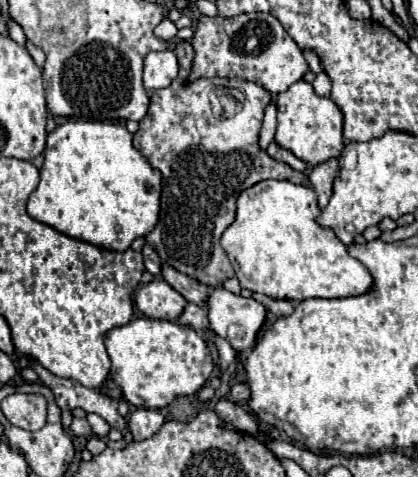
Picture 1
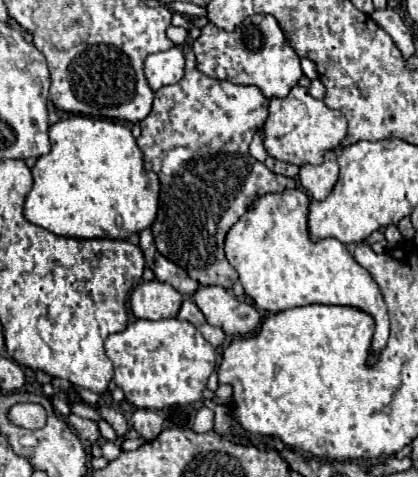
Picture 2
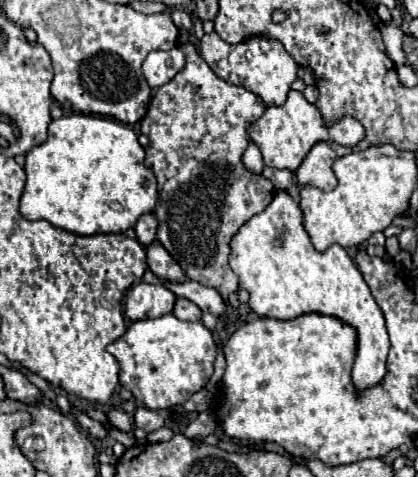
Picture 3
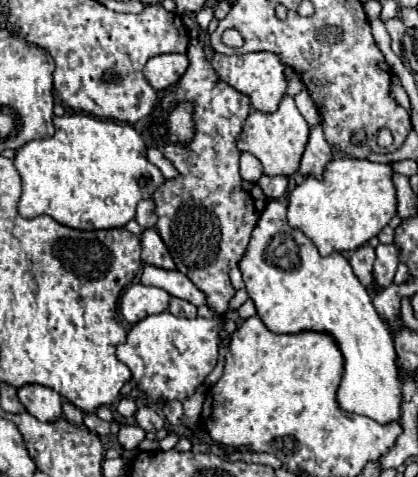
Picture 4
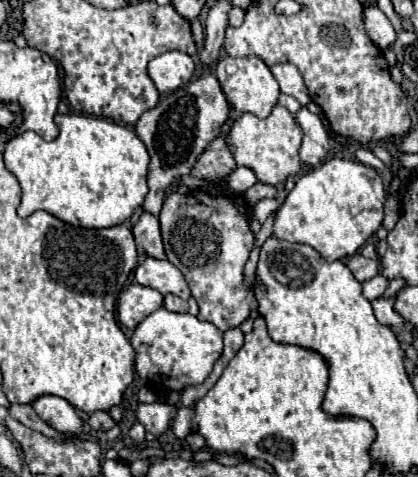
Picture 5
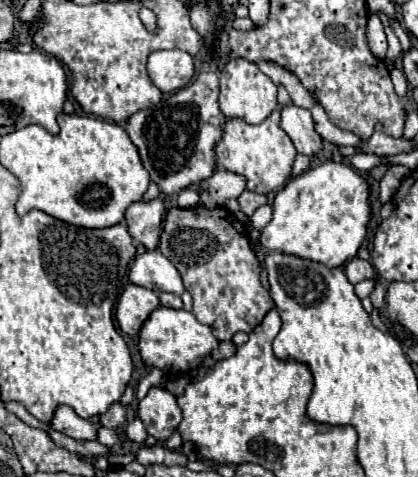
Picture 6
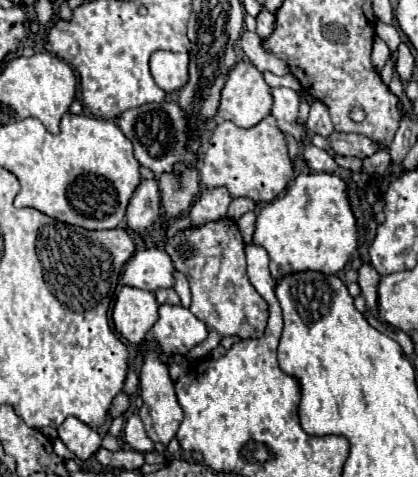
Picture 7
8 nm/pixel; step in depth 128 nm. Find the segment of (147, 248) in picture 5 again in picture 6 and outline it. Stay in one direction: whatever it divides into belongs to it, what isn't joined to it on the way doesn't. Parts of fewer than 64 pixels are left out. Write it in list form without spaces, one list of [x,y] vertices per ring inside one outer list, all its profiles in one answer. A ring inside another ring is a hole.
[[[156,198],[152,202],[134,202],[126,210],[126,224],[132,234],[132,238],[140,244],[144,244],[148,250],[156,250],[160,232],[162,232],[162,216],[164,206],[162,200]]]

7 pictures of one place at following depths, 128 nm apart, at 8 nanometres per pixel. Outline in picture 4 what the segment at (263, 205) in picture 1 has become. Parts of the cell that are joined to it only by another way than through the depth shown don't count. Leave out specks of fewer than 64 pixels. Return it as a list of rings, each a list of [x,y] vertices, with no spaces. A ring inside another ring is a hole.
[[[270,200],[258,224],[252,230],[252,238],[248,242],[244,256],[238,262],[238,268],[242,272],[248,296],[254,300],[256,312],[268,330],[278,334],[296,334],[302,330],[314,330],[314,332],[328,332],[336,338],[346,362],[342,382],[338,388],[338,404],[342,410],[364,414],[380,424],[400,420],[402,390],[400,390],[392,334],[386,322],[378,316],[372,304],[372,296],[354,276],[350,262],[340,252],[332,252],[330,256],[320,256],[316,246],[300,230],[288,224],[286,204],[282,200]]]

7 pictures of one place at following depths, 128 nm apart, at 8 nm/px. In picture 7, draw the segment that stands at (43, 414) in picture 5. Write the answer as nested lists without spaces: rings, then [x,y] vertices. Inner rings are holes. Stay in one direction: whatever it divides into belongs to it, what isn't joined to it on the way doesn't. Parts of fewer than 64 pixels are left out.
[[[68,416],[60,426],[58,426],[58,438],[80,458],[80,460],[88,460],[90,456],[94,456],[94,452],[100,448],[100,434],[96,430],[92,430],[90,426],[86,426],[84,422],[80,422],[74,416]]]

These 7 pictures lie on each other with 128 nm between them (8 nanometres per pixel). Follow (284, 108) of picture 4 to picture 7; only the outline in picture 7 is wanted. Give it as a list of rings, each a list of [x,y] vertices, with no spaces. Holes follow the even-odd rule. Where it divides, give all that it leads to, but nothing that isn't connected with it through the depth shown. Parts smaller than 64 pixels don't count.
[[[266,116],[252,128],[220,122],[210,134],[210,140],[202,152],[202,168],[198,168],[198,172],[202,186],[226,186],[234,198],[248,196],[256,202],[270,202],[278,198],[294,178],[286,134],[276,126],[274,116]]]

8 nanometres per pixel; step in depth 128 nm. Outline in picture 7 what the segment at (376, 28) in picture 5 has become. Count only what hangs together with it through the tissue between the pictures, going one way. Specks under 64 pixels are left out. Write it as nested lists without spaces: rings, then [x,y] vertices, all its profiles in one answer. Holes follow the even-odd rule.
[[[376,36],[376,40],[374,40],[374,50],[372,50],[372,64],[374,64],[374,68],[380,70],[380,68],[386,64],[388,58],[390,58],[390,50],[388,50],[386,42]]]

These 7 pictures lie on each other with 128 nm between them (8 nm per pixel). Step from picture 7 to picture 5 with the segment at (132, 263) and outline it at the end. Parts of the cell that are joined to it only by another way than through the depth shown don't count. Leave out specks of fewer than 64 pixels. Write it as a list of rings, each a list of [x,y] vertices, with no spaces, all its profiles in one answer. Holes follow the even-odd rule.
[[[146,258],[142,264],[138,264],[134,278],[138,284],[154,288],[162,294],[176,294],[182,300],[188,300],[192,296],[182,272],[168,260]]]

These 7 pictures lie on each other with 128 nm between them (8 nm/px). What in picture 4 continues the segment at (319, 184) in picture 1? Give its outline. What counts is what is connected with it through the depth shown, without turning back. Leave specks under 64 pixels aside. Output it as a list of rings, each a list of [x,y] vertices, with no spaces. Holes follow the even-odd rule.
[[[314,126],[310,132],[310,142],[306,146],[306,152],[300,162],[300,174],[302,176],[320,176],[324,174],[326,164],[332,160],[332,146],[324,140],[322,128]]]

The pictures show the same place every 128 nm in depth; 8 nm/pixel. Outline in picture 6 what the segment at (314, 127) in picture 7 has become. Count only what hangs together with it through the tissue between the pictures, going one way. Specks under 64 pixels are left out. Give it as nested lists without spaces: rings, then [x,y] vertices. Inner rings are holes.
[[[314,104],[314,108],[312,108],[310,112],[312,112],[312,116],[314,116],[314,124],[316,124],[318,134],[320,134],[324,140],[328,140],[328,142],[332,142],[332,144],[336,144],[336,146],[360,146],[360,144],[362,144],[363,140],[358,138],[358,136],[354,136],[352,132],[344,132],[344,130],[336,128],[336,126],[330,122],[328,114],[324,112],[324,108],[322,108],[320,104]]]

